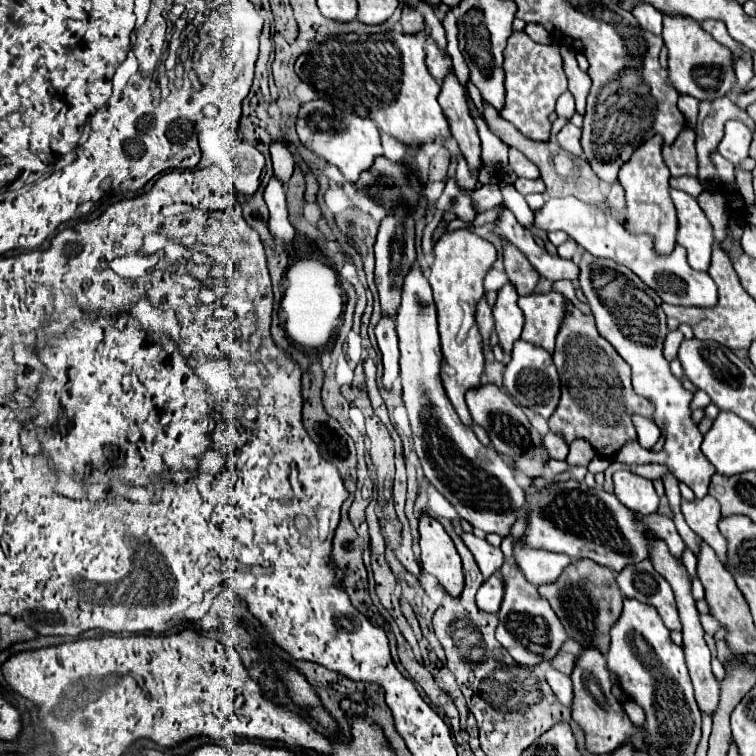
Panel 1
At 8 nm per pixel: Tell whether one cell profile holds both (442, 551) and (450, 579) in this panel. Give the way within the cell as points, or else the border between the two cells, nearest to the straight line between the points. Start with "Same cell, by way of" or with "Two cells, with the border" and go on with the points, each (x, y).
Same cell, by way of (446, 565)

